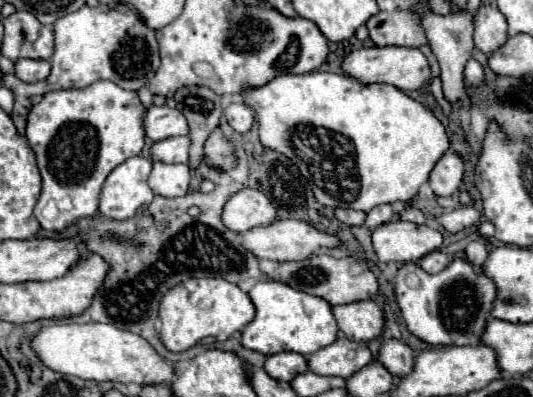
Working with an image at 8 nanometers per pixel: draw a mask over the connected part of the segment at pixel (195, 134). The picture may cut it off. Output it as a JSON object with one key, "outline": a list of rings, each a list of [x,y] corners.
{"outline":[[[186,86],[174,94],[176,108],[186,116],[190,124],[190,166],[198,168],[200,158],[204,154],[204,142],[218,128],[222,118],[220,96],[210,88],[202,86]]]}

